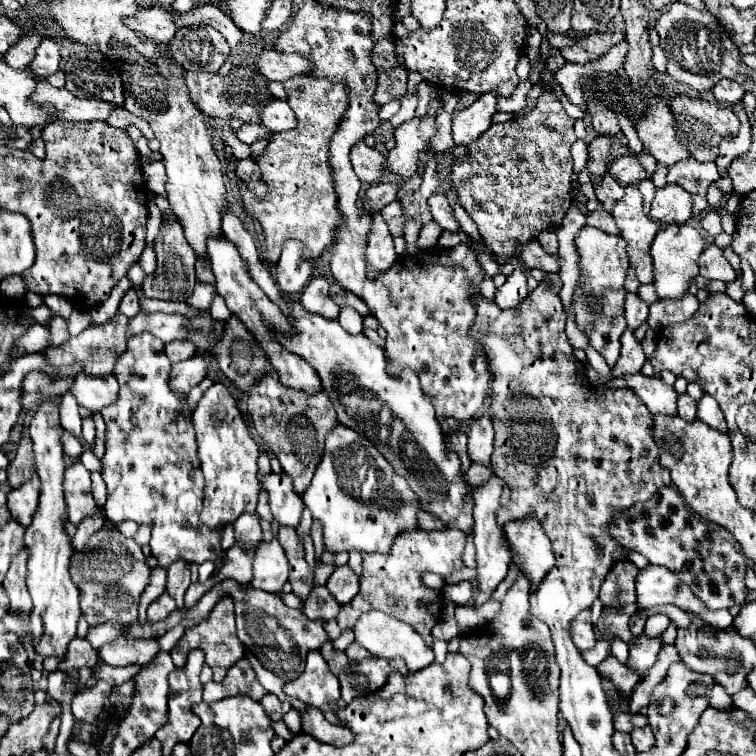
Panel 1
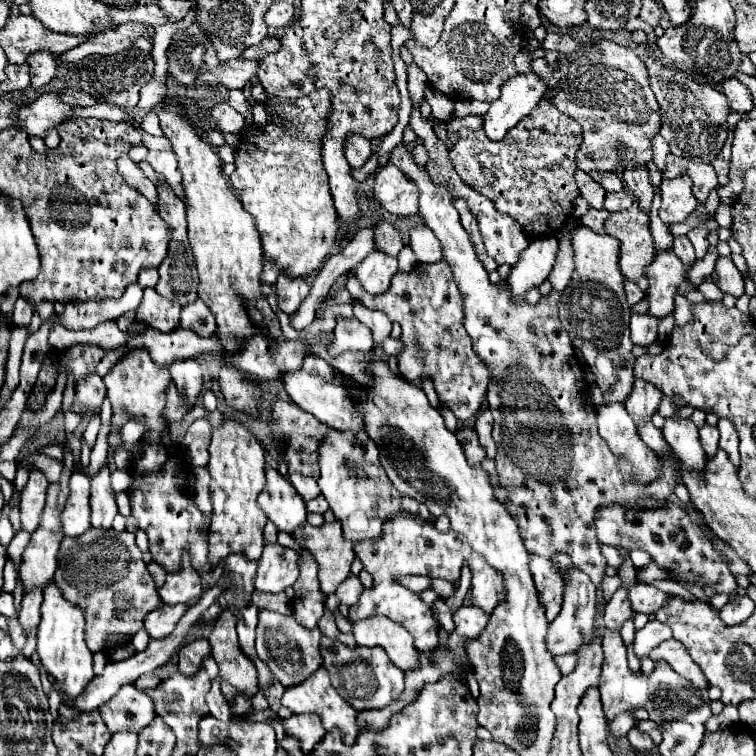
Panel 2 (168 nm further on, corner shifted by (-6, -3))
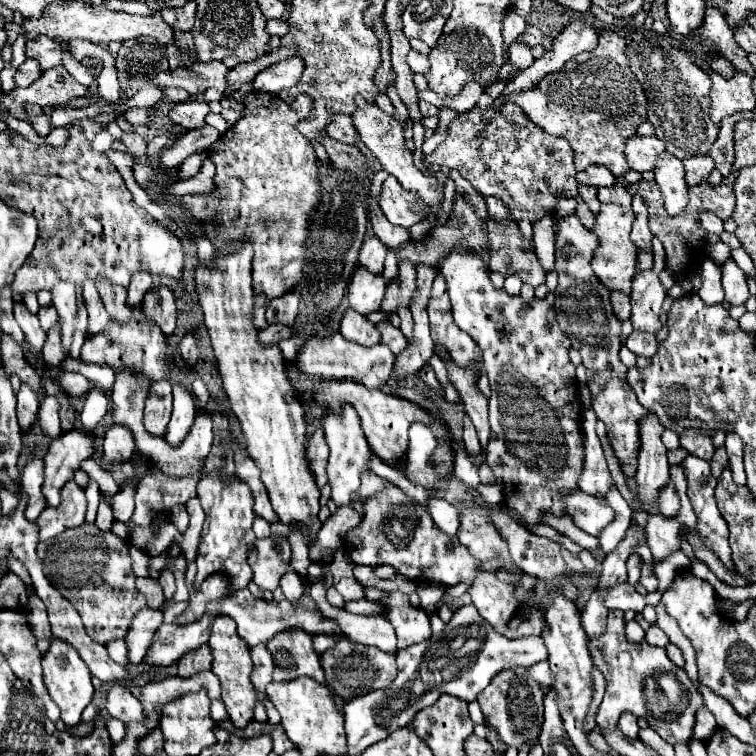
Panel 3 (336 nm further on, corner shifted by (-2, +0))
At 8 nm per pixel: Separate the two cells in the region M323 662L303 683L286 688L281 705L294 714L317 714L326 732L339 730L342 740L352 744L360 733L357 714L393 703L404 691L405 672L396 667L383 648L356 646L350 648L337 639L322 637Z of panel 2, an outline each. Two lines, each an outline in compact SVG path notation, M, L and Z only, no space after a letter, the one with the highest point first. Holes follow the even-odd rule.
M322 637L320 641L322 665L330 675L331 686L361 712L378 709L393 703L404 691L405 672L396 667L383 648L356 646L350 648L337 639Z
M322 664L303 683L286 688L281 698L281 705L294 714L312 713L319 715L326 732L334 729L339 730L340 734L342 734L342 740L346 744L352 744L356 735L360 733L357 722L358 711L355 711L353 706L348 701L345 701L338 691L331 686L329 672Z

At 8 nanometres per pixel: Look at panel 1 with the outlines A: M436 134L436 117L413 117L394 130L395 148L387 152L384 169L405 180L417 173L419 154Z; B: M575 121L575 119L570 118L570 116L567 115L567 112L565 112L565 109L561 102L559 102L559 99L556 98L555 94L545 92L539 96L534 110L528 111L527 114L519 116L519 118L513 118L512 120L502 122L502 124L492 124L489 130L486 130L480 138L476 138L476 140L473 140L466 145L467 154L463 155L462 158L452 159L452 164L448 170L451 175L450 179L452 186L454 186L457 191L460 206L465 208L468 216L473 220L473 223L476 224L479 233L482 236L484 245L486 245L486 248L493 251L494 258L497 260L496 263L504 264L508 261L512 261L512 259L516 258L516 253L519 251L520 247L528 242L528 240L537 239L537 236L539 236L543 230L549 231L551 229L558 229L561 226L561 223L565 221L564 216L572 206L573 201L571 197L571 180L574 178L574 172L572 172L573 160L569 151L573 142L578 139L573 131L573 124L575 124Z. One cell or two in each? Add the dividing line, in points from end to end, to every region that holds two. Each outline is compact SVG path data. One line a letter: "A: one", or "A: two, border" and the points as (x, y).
A: one
B: one

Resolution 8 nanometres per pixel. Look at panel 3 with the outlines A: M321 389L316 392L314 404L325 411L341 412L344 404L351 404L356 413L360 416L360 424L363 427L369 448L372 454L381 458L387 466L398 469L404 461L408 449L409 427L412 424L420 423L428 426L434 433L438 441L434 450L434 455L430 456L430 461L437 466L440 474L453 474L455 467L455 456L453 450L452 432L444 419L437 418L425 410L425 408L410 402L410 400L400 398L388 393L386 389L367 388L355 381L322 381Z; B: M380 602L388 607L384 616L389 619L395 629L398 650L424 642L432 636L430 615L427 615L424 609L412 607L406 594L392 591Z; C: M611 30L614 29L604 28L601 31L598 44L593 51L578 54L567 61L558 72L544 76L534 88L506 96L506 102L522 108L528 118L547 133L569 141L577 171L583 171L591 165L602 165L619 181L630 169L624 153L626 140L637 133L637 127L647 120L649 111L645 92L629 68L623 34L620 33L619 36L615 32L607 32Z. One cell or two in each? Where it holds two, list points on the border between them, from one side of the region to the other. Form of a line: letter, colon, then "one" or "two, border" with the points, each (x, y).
A: one
B: one
C: one

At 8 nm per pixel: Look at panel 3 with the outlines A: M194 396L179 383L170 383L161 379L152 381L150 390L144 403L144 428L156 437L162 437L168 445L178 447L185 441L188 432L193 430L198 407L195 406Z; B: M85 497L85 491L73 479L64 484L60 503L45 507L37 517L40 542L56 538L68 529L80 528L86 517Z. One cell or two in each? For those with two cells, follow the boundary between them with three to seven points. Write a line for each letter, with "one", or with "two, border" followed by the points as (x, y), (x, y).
A: two, border (172, 384), (171, 415), (162, 437)
B: one

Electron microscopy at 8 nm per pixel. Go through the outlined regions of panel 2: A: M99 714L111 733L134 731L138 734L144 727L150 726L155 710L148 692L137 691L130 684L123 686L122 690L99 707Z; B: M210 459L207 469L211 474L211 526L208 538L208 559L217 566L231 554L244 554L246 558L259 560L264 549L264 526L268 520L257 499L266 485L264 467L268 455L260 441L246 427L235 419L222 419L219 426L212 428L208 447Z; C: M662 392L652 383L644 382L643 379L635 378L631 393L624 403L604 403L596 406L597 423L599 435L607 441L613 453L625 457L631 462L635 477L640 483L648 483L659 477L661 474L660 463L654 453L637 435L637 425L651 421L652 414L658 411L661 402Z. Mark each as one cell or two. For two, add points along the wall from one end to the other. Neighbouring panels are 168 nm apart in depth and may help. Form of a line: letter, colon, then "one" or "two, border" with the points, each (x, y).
A: one
B: one
C: two, border (624, 403), (624, 408), (636, 425)

